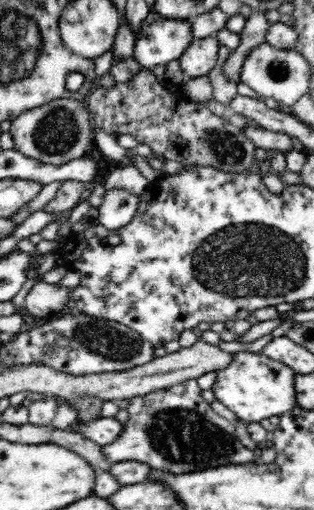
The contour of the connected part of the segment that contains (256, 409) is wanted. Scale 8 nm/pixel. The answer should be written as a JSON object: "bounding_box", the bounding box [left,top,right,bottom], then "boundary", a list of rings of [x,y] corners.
{"bounding_box":[212,352,297,423],"boundary":[[[234,352],[232,362],[220,370],[212,390],[216,399],[244,422],[259,423],[265,418],[282,416],[297,406],[294,370],[278,360],[271,360],[263,353]]]}

